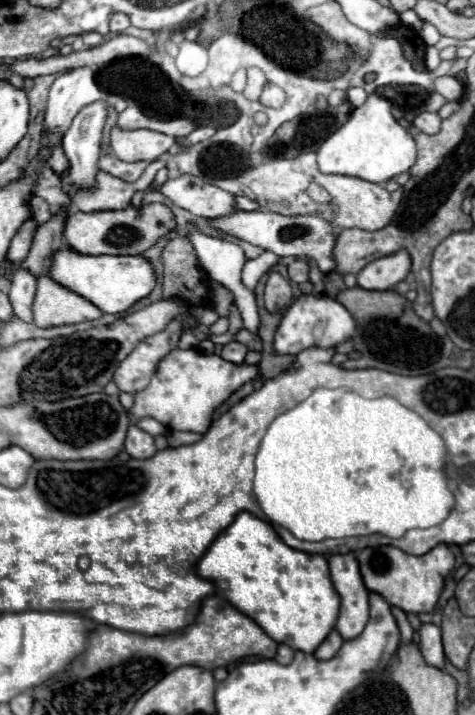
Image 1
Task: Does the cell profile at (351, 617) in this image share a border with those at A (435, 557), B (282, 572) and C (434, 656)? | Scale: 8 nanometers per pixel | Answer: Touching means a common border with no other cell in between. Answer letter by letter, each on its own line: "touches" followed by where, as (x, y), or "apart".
A: touches (360, 572)
B: touches (335, 590)
C: apart

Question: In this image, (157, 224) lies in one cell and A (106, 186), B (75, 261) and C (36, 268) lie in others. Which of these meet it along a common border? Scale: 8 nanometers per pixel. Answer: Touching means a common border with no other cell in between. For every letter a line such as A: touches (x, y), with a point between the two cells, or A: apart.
A: touches (103, 210)
B: touches (102, 254)
C: touches (63, 229)

